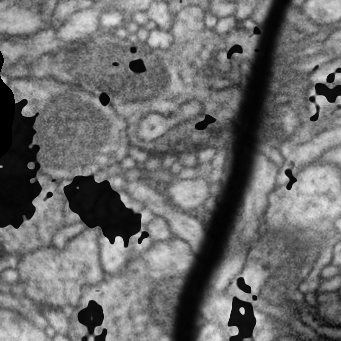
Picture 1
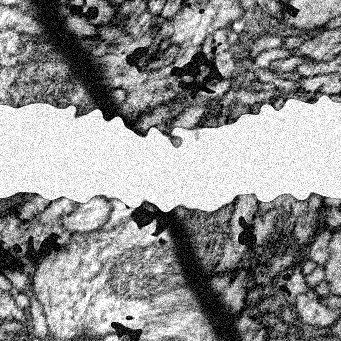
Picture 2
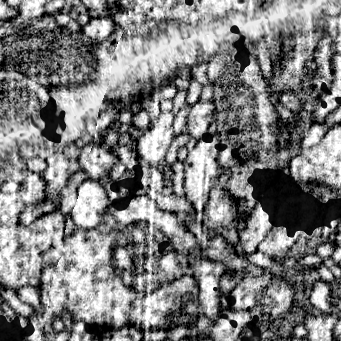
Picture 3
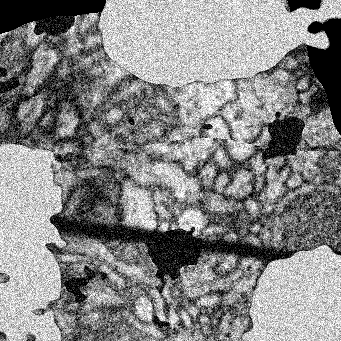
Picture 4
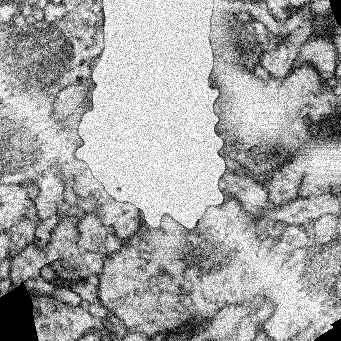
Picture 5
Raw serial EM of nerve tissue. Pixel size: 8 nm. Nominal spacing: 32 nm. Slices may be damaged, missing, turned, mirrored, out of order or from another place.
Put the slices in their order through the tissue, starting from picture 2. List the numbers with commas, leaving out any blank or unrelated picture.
2, 5, 1, 4, 3

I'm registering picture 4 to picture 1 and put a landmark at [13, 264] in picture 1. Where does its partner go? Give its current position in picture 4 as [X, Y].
[301, 96]

